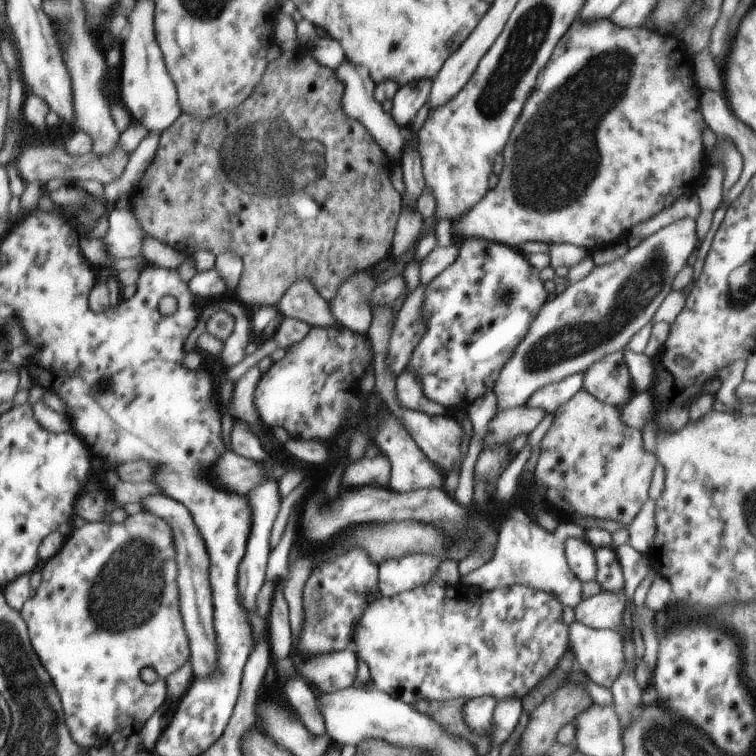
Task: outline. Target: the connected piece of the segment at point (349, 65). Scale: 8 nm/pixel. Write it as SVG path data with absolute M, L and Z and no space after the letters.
M348 59L335 69L336 78L347 86L347 92L344 93L343 107L345 114L355 121L363 123L368 129L371 137L383 148L383 151L390 159L390 162L397 165L400 162L401 153L404 148L404 135L391 113L387 113L382 105L374 99L374 86L376 83L372 80L366 67L354 64Z

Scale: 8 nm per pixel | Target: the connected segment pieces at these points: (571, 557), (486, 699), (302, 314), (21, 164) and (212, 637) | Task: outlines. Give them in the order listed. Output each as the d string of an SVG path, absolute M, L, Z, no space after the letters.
M568 538L563 545L570 570L582 582L595 580L598 576L598 562L594 548L580 538Z
M488 695L474 697L466 701L463 715L473 733L486 734L488 731L492 732L493 712L497 702L495 696Z
M310 279L296 281L296 284L288 291L284 302L280 304L280 308L292 316L292 318L300 318L312 326L320 324L320 326L330 326L334 324L332 312L328 310L329 302L322 300L317 288Z
M36 145L21 150L18 157L18 170L25 182L40 182L44 185L48 184L54 178L60 178L64 182L78 182L79 180L97 180L102 184L110 184L114 180L118 180L124 170L128 168L130 162L130 153L121 145L115 148L113 153L109 155L101 155L98 153L90 153L86 156L74 156L67 146L54 145Z
M164 493L147 496L141 502L152 514L160 514L160 518L168 518L175 529L177 550L179 551L180 586L182 586L182 606L184 606L184 620L192 638L192 664L198 676L208 677L220 666L220 650L218 650L218 631L216 626L215 590L210 580L212 568L211 551L208 550L207 539L204 540L198 524L194 522L192 512L188 506L170 498Z

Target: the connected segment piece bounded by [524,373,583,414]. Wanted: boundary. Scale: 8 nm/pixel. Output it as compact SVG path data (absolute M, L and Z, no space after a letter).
M576 373L564 381L546 385L538 390L524 406L528 409L540 409L545 411L545 414L552 414L582 388L583 373Z

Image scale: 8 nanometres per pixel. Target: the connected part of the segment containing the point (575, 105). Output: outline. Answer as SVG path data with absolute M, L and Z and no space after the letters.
M609 18L600 21L576 20L556 44L553 55L537 76L536 86L525 102L522 114L512 127L510 138L504 147L504 166L496 186L474 205L462 218L452 222L452 234L462 238L483 238L489 241L517 247L523 242L570 243L584 247L588 252L616 244L620 232L628 232L634 224L648 220L652 214L668 208L678 196L694 194L704 176L704 147L701 137L702 120L698 108L698 88L692 80L692 59L676 36L662 36L646 27L621 27Z

